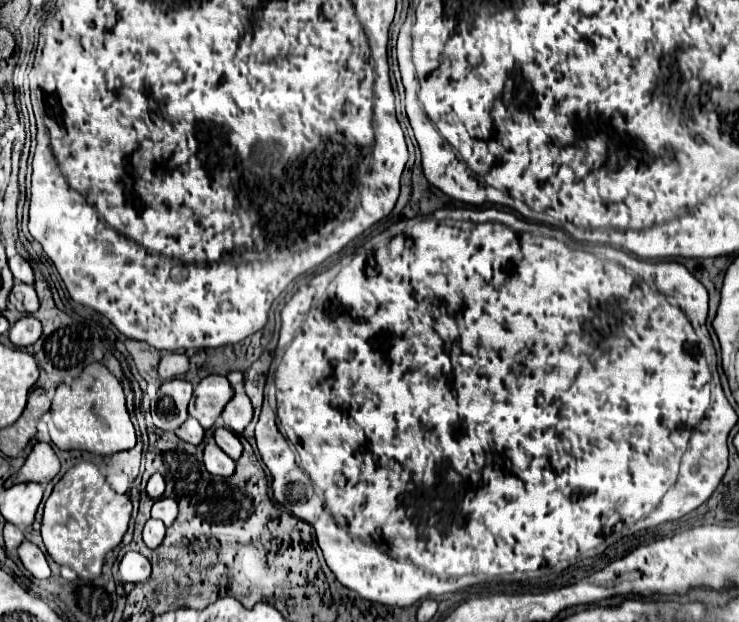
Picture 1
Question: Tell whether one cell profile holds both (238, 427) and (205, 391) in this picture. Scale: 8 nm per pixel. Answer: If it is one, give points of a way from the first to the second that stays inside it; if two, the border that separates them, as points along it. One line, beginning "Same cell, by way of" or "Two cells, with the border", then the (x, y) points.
Two cells, with the border (220, 420), (222, 412), (226, 407), (226, 404), (232, 399), (233, 396), (232, 387), (230, 386), (230, 382), (228, 382), (226, 375)

